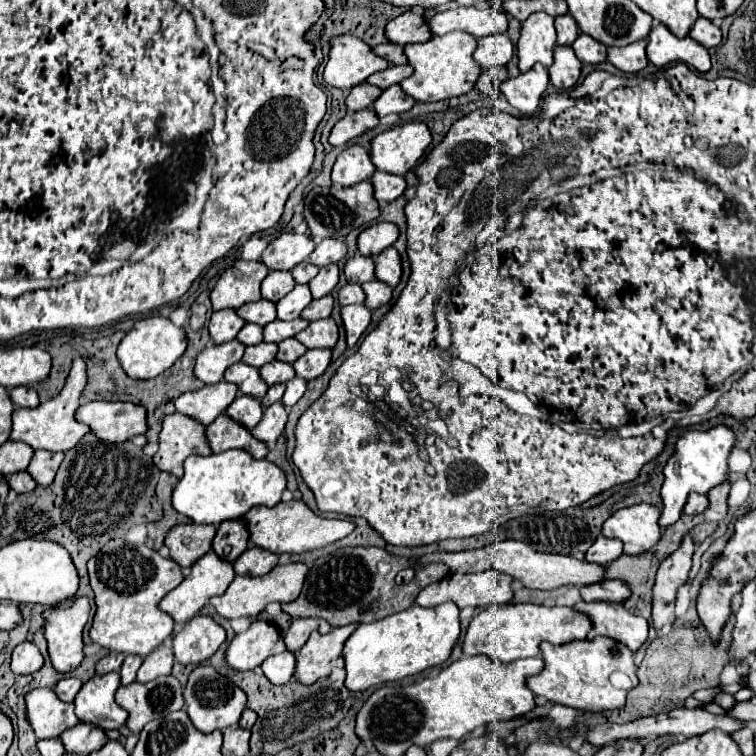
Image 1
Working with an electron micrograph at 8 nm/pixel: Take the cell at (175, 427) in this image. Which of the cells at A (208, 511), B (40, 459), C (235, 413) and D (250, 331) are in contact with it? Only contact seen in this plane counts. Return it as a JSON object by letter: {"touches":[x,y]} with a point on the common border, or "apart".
{"A":{"touches":[186,458]},"B":"apart","C":"apart","D":"apart"}

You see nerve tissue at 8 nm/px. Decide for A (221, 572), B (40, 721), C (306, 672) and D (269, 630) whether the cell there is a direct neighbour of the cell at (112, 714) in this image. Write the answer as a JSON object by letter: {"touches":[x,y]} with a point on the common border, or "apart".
{"A":"apart","B":{"touches":[75,712]},"C":"apart","D":"apart"}

